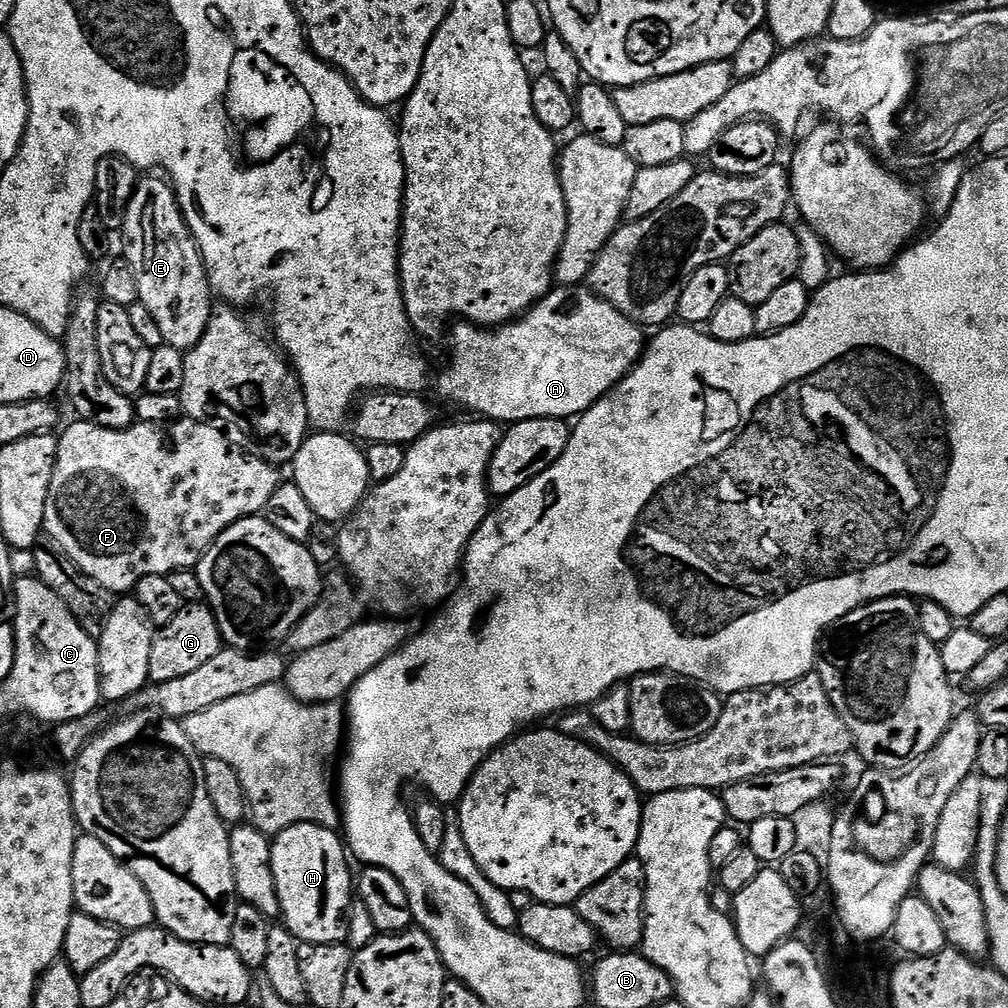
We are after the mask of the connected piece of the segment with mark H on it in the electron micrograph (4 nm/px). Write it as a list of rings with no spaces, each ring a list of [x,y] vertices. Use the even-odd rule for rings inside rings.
[[[295,824],[272,840],[274,886],[278,886],[282,924],[306,944],[343,944],[348,938],[354,872],[352,876],[348,869],[350,856],[345,841],[336,835],[321,824]]]

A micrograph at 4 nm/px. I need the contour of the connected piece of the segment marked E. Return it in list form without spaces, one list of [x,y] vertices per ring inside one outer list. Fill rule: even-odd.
[[[148,174],[145,176],[148,176],[145,180],[144,177],[137,179],[136,189],[130,198],[130,206],[126,210],[126,218],[124,219],[124,226],[122,229],[122,235],[124,235],[124,255],[122,256],[130,270],[133,272],[134,279],[137,282],[137,298],[139,300],[139,304],[146,306],[146,310],[150,310],[150,314],[154,314],[154,322],[158,322],[158,326],[162,329],[162,338],[164,339],[164,343],[174,346],[178,351],[185,353],[189,348],[198,346],[198,342],[202,338],[202,334],[206,334],[206,326],[210,322],[210,318],[212,317],[214,311],[214,303],[212,304],[212,300],[214,301],[214,293],[211,286],[208,285],[208,269],[204,266],[204,259],[200,253],[200,248],[197,246],[196,240],[192,236],[192,231],[188,229],[188,224],[184,220],[184,215],[180,209],[180,203],[176,197],[176,192],[172,189],[171,183],[164,178],[159,180],[159,178],[156,177],[159,175],[156,174]]]

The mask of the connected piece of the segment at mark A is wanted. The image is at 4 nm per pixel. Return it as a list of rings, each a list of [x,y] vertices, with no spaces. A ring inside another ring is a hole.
[[[580,286],[553,287],[540,303],[532,305],[523,316],[509,323],[501,324],[495,330],[488,326],[477,326],[467,322],[457,323],[455,327],[457,328],[452,332],[452,365],[440,376],[440,392],[450,403],[457,404],[460,408],[469,408],[472,411],[469,413],[485,420],[495,420],[504,426],[530,418],[553,416],[563,420],[579,417],[590,406],[597,404],[602,397],[615,389],[616,385],[632,371],[632,367],[640,361],[646,347],[646,332],[641,325],[635,324],[630,318],[626,318],[618,310],[614,310],[614,306],[610,306],[600,297],[595,296],[592,291]]]

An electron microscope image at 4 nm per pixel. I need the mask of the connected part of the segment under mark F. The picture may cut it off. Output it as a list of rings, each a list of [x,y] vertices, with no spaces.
[[[181,418],[167,426],[137,422],[131,428],[122,430],[110,430],[82,419],[77,419],[75,423],[68,429],[65,427],[59,433],[56,442],[56,465],[50,482],[50,494],[46,498],[44,532],[47,539],[58,542],[58,546],[62,546],[62,550],[66,554],[70,554],[70,558],[74,558],[74,562],[79,568],[86,574],[90,574],[90,578],[94,578],[94,582],[101,584],[110,594],[131,593],[135,589],[136,583],[142,578],[168,577],[170,573],[181,572],[183,568],[195,569],[205,552],[208,551],[208,547],[231,524],[243,520],[245,516],[261,515],[267,509],[270,498],[282,482],[282,476],[276,473],[279,472],[277,465],[269,462],[263,455],[260,455],[261,457],[251,456],[250,453],[243,452],[234,441],[228,440],[227,434],[223,432],[223,430],[225,431],[223,427],[212,422]]]

